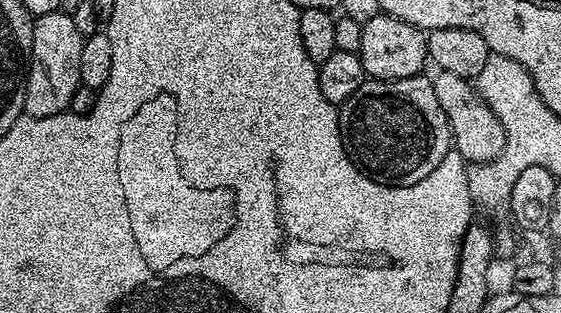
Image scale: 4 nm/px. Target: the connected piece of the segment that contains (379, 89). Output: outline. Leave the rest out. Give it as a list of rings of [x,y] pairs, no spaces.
[[[425,74],[398,80],[366,79],[340,105],[337,121],[350,160],[383,184],[419,182],[451,151],[449,119],[439,106],[432,79]]]

